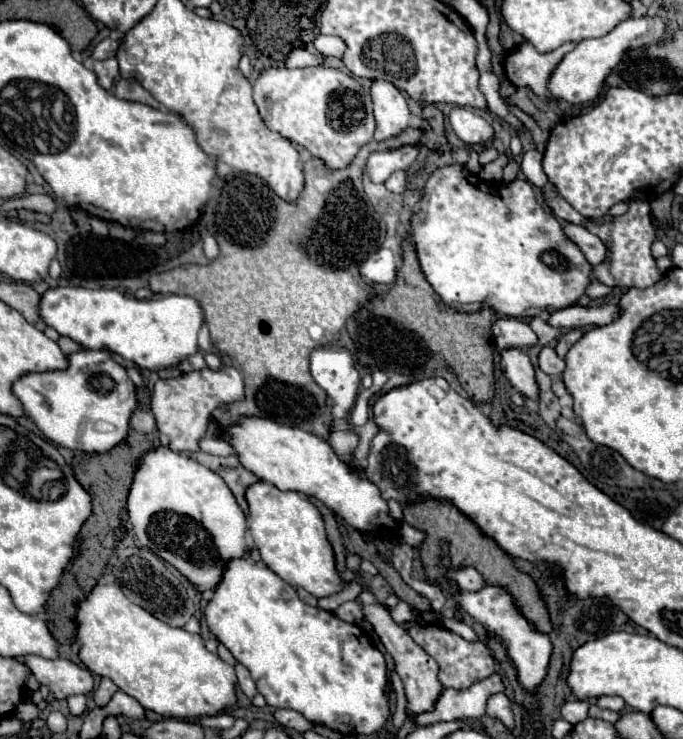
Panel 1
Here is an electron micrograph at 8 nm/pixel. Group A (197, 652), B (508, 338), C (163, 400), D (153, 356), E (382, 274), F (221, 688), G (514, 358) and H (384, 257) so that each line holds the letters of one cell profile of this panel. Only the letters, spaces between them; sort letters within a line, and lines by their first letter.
A F
B
C
D
E H
G

